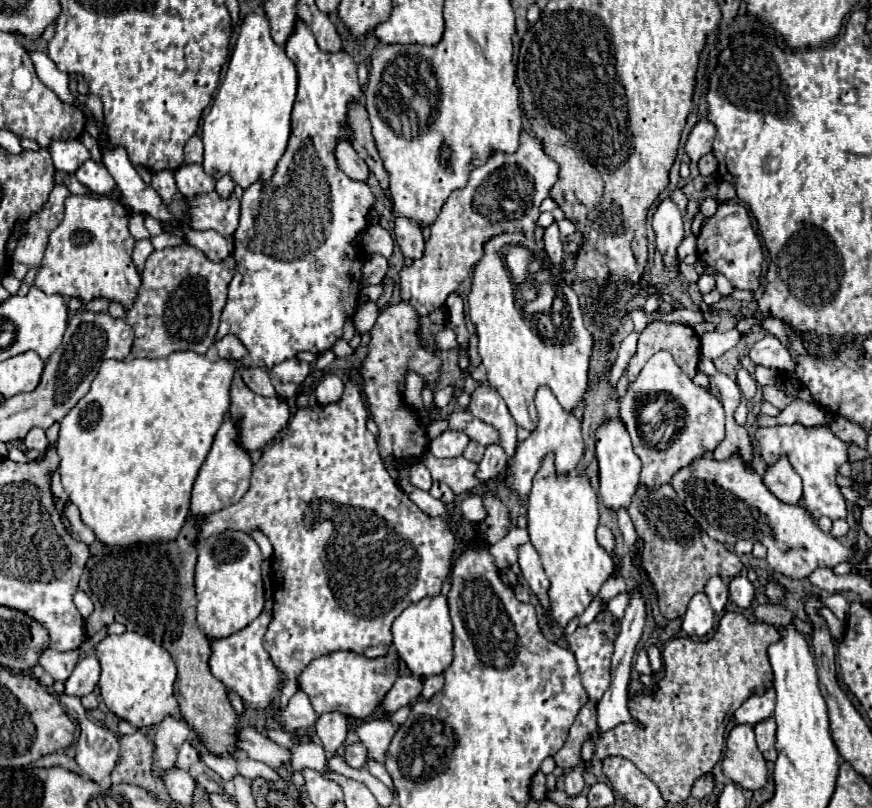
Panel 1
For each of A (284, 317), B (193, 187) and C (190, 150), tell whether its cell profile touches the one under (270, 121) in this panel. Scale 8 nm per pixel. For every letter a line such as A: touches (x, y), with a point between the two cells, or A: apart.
A: touches (290, 120)
B: touches (208, 173)
C: touches (202, 148)

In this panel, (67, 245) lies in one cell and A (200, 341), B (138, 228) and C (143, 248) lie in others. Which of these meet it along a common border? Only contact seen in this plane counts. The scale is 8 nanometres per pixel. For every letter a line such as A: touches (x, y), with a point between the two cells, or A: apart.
A: touches (137, 293)
B: touches (129, 230)
C: touches (133, 260)

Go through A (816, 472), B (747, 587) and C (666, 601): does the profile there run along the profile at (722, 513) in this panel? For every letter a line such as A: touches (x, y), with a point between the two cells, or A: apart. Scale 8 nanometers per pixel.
A: touches (808, 513)
B: apart
C: touches (693, 518)

